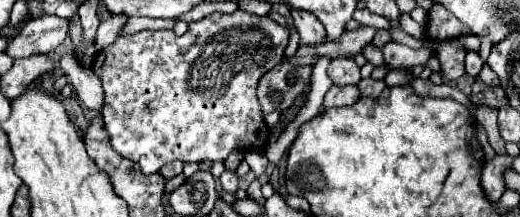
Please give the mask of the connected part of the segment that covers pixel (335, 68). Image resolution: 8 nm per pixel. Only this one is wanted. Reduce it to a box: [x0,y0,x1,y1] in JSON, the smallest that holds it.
[327,58,361,86]

